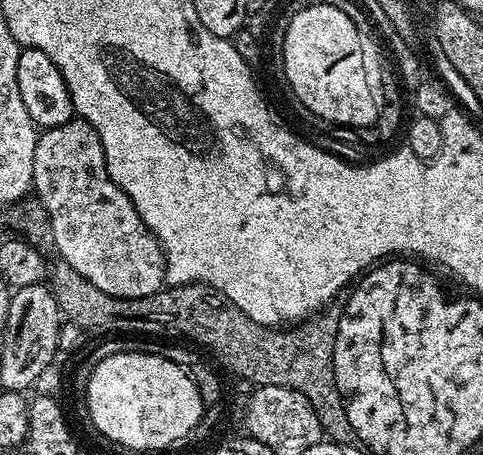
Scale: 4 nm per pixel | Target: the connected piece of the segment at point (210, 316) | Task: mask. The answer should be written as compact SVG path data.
M62 259L56 260L56 265L54 262L53 272L49 277L49 288L51 293L57 299L59 304L59 312L62 314L66 320L72 321L72 323L78 327L81 331L86 331L87 329L91 333L101 333L99 335L162 335L167 339L186 339L188 342L194 343L196 341L199 345L204 345L225 368L231 373L236 373L239 377L244 377L247 381L252 381L250 384L252 386L258 387L261 385L276 385L277 387L289 387L290 389L296 389L301 395L305 395L305 399L309 399L309 403L313 407L313 411L317 411L317 419L319 421L347 421L343 411L341 411L341 405L339 405L339 393L337 393L337 381L341 383L341 379L335 377L335 369L333 368L333 357L332 349L334 348L334 341L336 339L335 335L335 325L337 324L337 315L339 312L335 310L334 307L328 308L326 310L326 315L319 315L311 319L304 319L294 327L272 327L270 325L258 325L253 319L249 319L249 315L242 313L237 306L231 301L228 301L223 294L219 293L212 285L173 285L170 287L164 287L159 290L158 293L152 295L152 297L118 297L117 295L109 295L105 291L101 291L101 287L93 287L93 283L89 283L89 279L82 277L77 271L73 271L73 267L69 267L69 263Z

